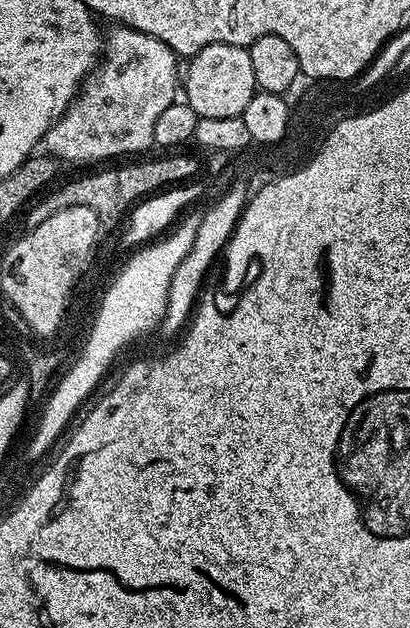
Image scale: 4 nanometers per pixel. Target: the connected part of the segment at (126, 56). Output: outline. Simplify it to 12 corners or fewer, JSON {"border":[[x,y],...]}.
{"border":[[112,26],[42,150],[95,163],[154,144],[181,63]]}

